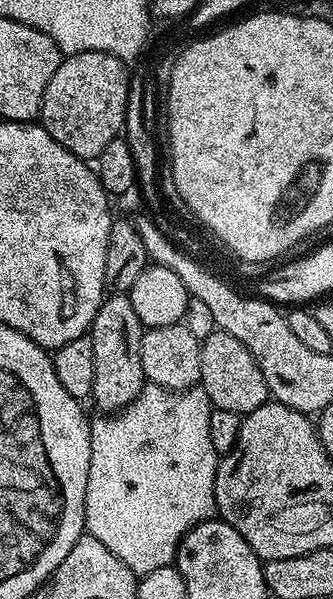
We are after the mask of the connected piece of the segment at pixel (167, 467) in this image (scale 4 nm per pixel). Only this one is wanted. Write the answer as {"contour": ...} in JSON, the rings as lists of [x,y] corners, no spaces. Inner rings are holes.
{"contour":[[[148,382],[134,402],[115,414],[100,414],[97,420],[91,421],[84,526],[87,535],[98,538],[110,554],[118,554],[137,577],[145,576],[150,570],[169,567],[175,561],[181,538],[200,521],[217,515],[214,478],[218,453],[214,450],[214,442],[210,442],[212,409],[207,394],[199,386],[172,392]]]}

